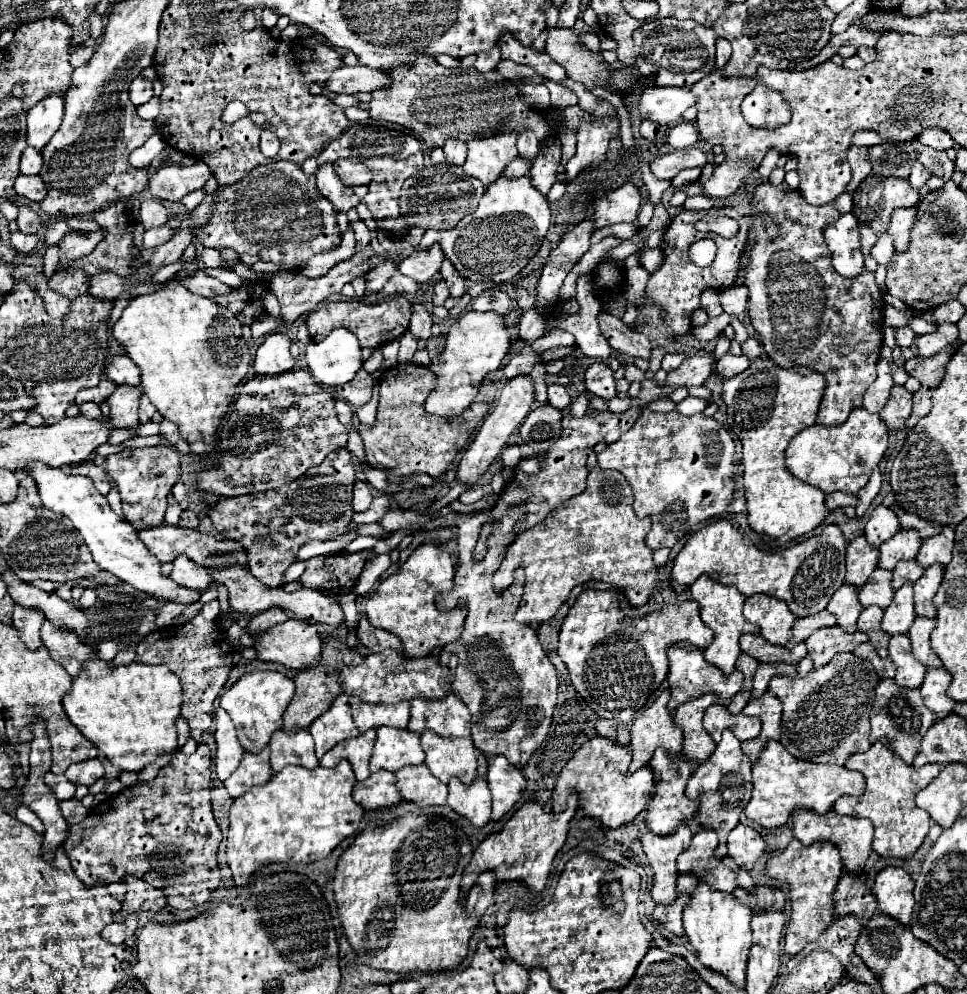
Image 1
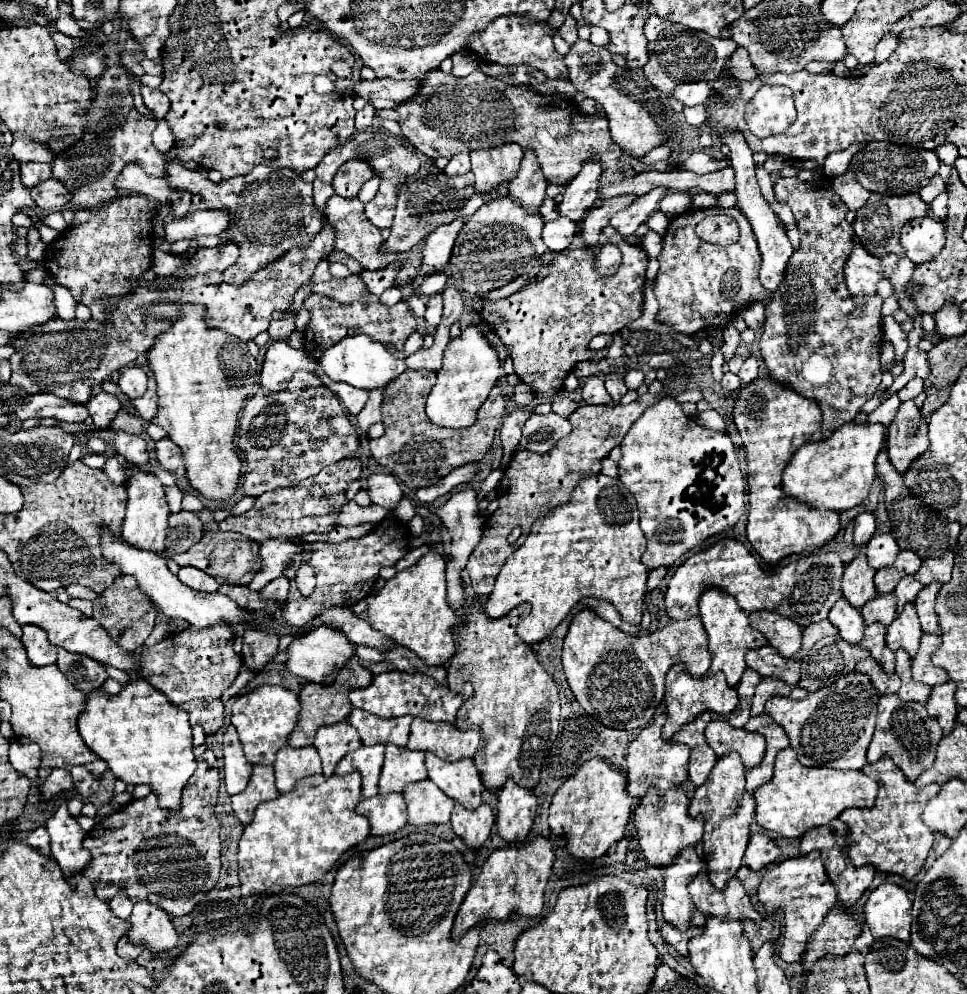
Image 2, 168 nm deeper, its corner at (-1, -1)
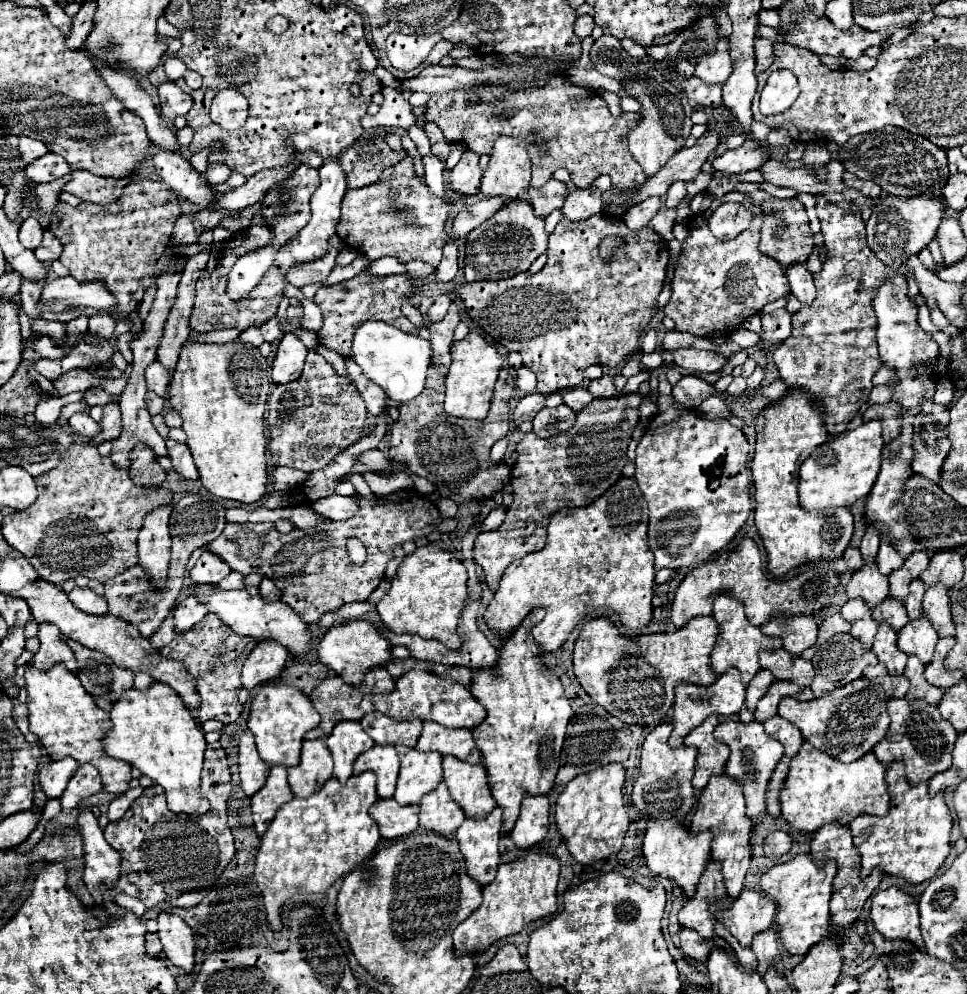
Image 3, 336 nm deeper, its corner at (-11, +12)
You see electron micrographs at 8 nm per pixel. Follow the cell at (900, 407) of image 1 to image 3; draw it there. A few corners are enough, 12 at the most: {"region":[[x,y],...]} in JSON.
{"region":[[943,425],[913,433],[913,471],[939,483],[949,453]]}

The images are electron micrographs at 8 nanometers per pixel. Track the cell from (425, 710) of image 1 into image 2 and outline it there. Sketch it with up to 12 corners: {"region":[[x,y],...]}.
{"region":[[415,718],[407,748],[473,758],[481,736]]}

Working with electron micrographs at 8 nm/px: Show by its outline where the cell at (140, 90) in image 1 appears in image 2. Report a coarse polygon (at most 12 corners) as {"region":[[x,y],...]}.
{"region":[[143,86],[143,104],[155,120],[163,120],[171,106],[161,90]]}

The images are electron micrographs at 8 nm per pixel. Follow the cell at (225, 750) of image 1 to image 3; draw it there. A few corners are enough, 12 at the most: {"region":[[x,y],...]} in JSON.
{"region":[[253,733],[239,739],[239,775],[247,797],[265,785],[269,767],[255,749]]}

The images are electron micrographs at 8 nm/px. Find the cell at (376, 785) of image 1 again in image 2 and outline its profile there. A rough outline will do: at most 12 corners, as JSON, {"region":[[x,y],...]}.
{"region":[[377,794],[355,810],[367,816],[373,836],[407,824],[399,794]]}

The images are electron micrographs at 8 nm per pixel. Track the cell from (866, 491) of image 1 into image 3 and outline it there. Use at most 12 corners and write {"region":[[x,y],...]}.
{"region":[[869,525],[859,549],[863,559],[875,559],[879,531]]}

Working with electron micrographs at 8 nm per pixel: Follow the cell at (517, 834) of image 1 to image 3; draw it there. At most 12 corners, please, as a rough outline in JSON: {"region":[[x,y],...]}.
{"region":[[559,859],[497,867],[483,903],[453,931],[477,953],[557,911]]}

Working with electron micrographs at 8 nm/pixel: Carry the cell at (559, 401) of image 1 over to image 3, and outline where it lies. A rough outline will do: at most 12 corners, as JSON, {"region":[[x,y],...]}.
{"region":[[567,389],[563,403],[581,411],[593,401],[587,389]]}

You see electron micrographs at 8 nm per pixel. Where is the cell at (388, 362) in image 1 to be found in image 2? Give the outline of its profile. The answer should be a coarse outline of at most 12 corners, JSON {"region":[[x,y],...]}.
{"region":[[359,334],[323,352],[327,376],[385,390],[405,360]]}

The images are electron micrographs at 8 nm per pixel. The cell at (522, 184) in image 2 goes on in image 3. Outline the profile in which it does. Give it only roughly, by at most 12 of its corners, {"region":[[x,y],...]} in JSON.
{"region":[[551,179],[539,189],[527,189],[539,215],[559,209],[567,193],[565,183]]}

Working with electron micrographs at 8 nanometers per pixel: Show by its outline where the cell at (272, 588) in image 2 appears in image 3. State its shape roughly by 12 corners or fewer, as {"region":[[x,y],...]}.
{"region":[[263,579],[259,593],[267,599],[279,599],[281,589],[271,581]]}

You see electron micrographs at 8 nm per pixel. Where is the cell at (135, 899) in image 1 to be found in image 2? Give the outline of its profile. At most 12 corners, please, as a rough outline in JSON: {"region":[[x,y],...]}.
{"region":[[147,900],[133,906],[129,940],[153,956],[177,946],[171,918]]}

